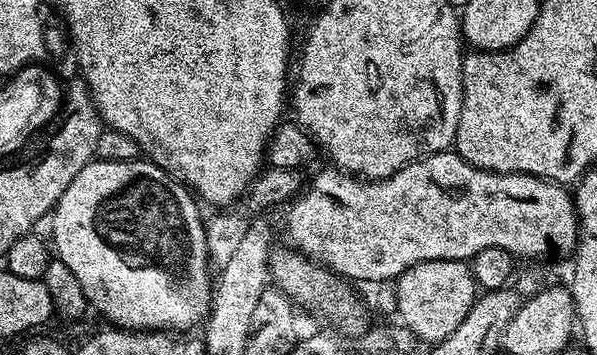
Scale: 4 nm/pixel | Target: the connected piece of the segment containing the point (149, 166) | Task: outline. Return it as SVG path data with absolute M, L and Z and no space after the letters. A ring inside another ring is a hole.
M143 158L131 159L130 161L96 159L84 166L82 173L78 173L78 177L74 177L74 181L70 181L66 193L62 193L62 197L56 203L50 215L50 220L52 219L51 246L59 259L66 265L70 265L74 277L78 277L78 285L82 285L82 293L86 293L91 310L105 315L112 322L109 324L113 328L145 333L149 331L188 333L191 332L188 331L191 327L196 327L199 323L201 326L202 321L208 319L214 296L214 275L209 264L205 220L202 218L202 214L200 215L199 209L196 208L192 195L193 192L189 188L167 175L161 167L156 166L151 161L145 161Z

